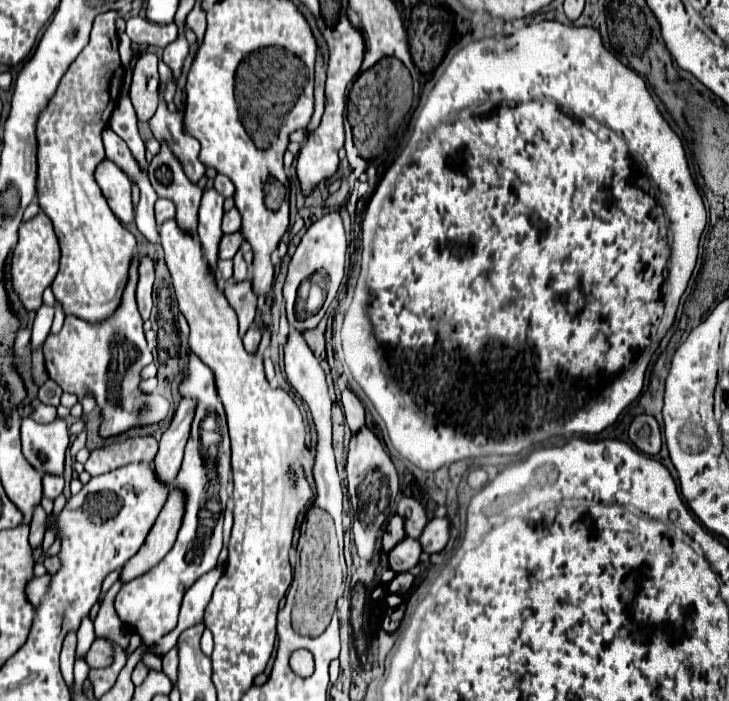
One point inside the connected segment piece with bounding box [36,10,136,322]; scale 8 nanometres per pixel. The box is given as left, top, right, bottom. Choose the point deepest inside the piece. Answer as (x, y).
(96, 249)

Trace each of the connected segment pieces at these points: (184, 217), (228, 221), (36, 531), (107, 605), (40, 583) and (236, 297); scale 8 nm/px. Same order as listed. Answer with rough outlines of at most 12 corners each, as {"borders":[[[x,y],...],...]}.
{"borders":[[[168,146],[148,166],[158,198],[174,202],[180,230],[196,236],[202,190]],[[236,208],[224,212],[222,230],[226,234],[240,230]],[[38,504],[30,522],[30,546],[42,544],[46,512]],[[118,580],[104,596],[94,620],[96,636],[128,646],[130,632],[114,616],[112,598],[120,590]],[[50,574],[34,576],[26,586],[30,602],[42,600]],[[250,280],[226,286],[228,304],[238,316],[240,334],[256,318]]]}

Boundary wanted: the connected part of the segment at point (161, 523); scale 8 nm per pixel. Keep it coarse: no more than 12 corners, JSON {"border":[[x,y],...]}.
{"border":[[172,486],[146,542],[124,564],[124,582],[168,554],[180,530],[186,494]]}

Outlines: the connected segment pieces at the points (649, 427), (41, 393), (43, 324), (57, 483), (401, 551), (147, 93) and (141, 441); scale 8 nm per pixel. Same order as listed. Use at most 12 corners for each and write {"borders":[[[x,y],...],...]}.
{"borders":[[[636,416],[628,438],[644,454],[660,452],[654,416]],[[48,380],[38,390],[45,404],[58,407],[62,390]],[[42,304],[32,324],[32,352],[46,340],[54,308]],[[42,476],[44,496],[54,500],[64,490],[64,478]],[[400,540],[388,552],[390,570],[408,572],[420,560],[420,544]],[[142,54],[132,70],[130,98],[140,122],[160,102],[158,56]],[[134,436],[96,448],[84,464],[100,476],[154,460],[154,436]]]}

